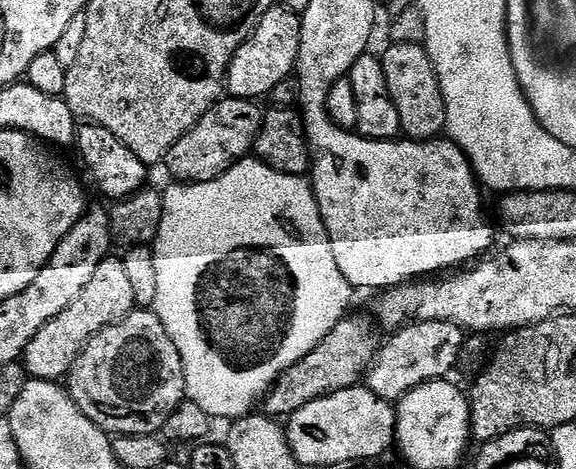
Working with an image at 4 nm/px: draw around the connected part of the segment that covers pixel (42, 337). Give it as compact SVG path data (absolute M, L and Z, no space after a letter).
M115 254L108 255L100 262L93 278L89 278L89 286L53 318L53 322L45 322L41 330L29 342L23 351L21 363L27 369L32 380L50 380L59 382L68 375L71 363L81 354L81 350L101 330L121 322L129 313L136 311L137 305L133 294L133 285L125 274L122 259Z

